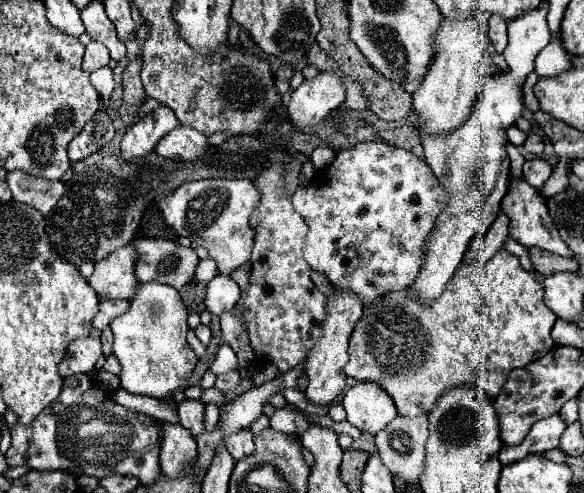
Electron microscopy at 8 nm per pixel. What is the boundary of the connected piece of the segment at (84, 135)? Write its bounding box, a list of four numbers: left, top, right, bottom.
[69,111,115,163]

